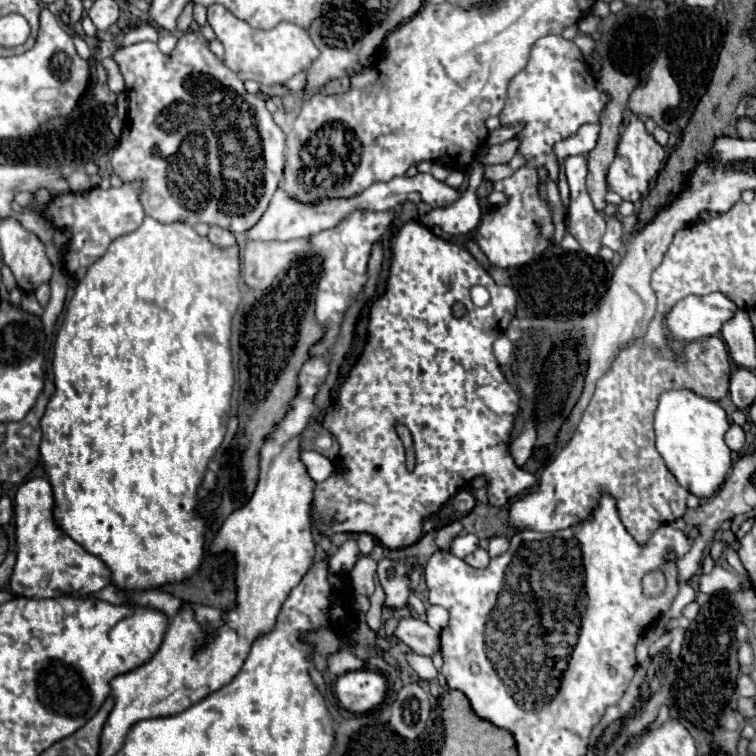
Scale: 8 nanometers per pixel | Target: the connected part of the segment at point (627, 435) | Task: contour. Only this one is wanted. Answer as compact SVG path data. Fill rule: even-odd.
M709 336L701 342L691 342L683 346L679 354L673 358L663 358L655 348L647 346L641 338L633 342L633 346L623 348L613 360L609 372L597 380L595 394L583 412L583 418L569 440L557 455L541 472L535 492L515 500L509 510L509 522L521 530L537 530L537 532L553 532L563 530L563 518L573 516L575 520L585 520L589 512L597 506L601 494L609 494L617 502L617 512L627 528L627 532L637 540L637 544L645 546L649 536L663 524L669 524L681 518L687 510L689 492L677 484L673 474L667 470L663 458L655 448L653 434L653 414L657 410L657 400L661 392L689 388L707 400L719 402L727 396L725 392L725 372L727 372L727 390L729 390L729 352L725 342L719 336Z

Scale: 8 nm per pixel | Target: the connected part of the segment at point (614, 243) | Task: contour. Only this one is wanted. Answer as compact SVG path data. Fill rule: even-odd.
M617 216L607 218L607 232L603 238L603 246L611 248L613 252L617 252L623 246L623 226Z

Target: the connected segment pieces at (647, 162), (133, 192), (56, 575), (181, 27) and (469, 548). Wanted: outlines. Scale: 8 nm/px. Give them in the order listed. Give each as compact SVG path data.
M635 118L627 126L623 126L623 130L621 130L617 156L615 156L615 160L613 160L611 168L609 168L609 174L607 174L609 190L617 192L623 200L631 200L631 202L637 204L643 198L643 194L649 190L649 182L661 170L663 160L665 160L665 150L645 130L645 124L639 118Z
M123 184L121 188L93 188L83 194L65 194L57 196L51 200L45 216L57 226L57 228L67 228L71 230L71 242L69 250L65 252L65 268L75 280L81 280L87 272L87 268L99 260L105 252L107 246L129 232L135 232L141 222L143 222L143 208L139 202L139 186L137 184Z
M31 478L19 486L15 494L17 564L11 576L11 592L25 598L45 598L47 592L69 596L89 596L99 592L111 582L111 570L55 524L53 508L55 498L47 478Z
M187 4L181 12L181 16L177 18L177 30L179 32L187 32L189 30L189 24L193 22L193 4Z
M464 534L455 538L451 545L449 553L464 559L468 554L473 553L479 547L479 540L475 535Z

